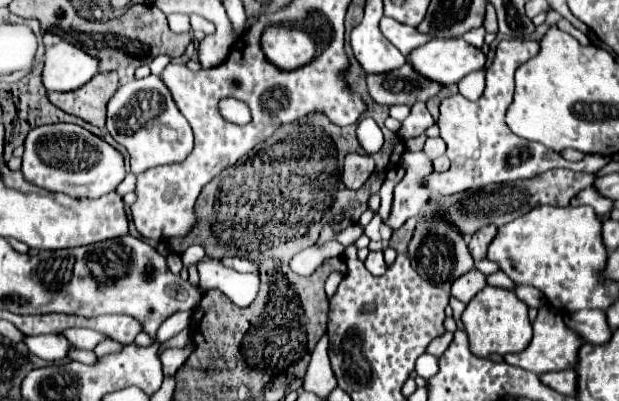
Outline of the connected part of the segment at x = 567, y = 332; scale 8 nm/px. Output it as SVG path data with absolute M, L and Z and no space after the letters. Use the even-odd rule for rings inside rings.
M542 305L538 309L538 317L534 321L534 337L532 337L530 345L522 353L506 355L504 361L510 365L516 365L516 367L522 367L526 371L532 371L536 375L574 369L578 363L578 349L582 347L582 343L584 343L582 337L564 323L564 317L562 317L562 313L558 313L558 309L552 309L550 305Z

